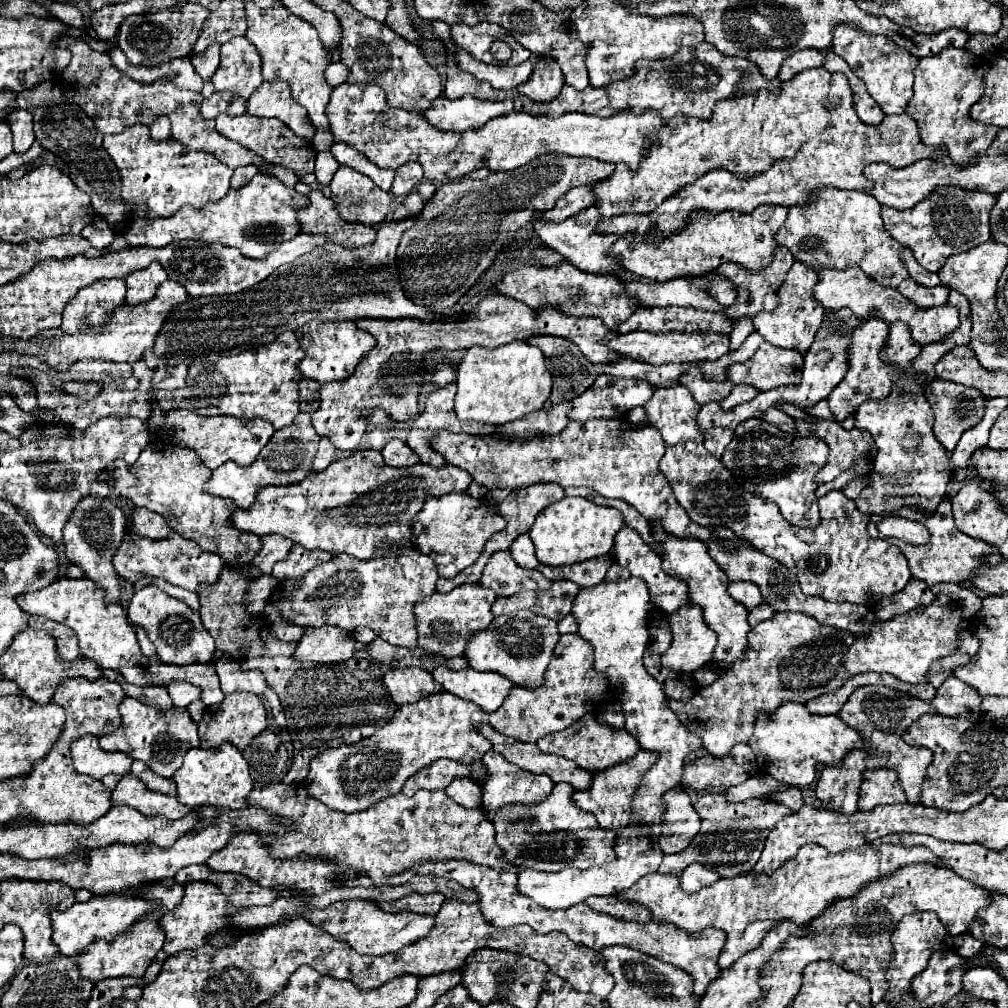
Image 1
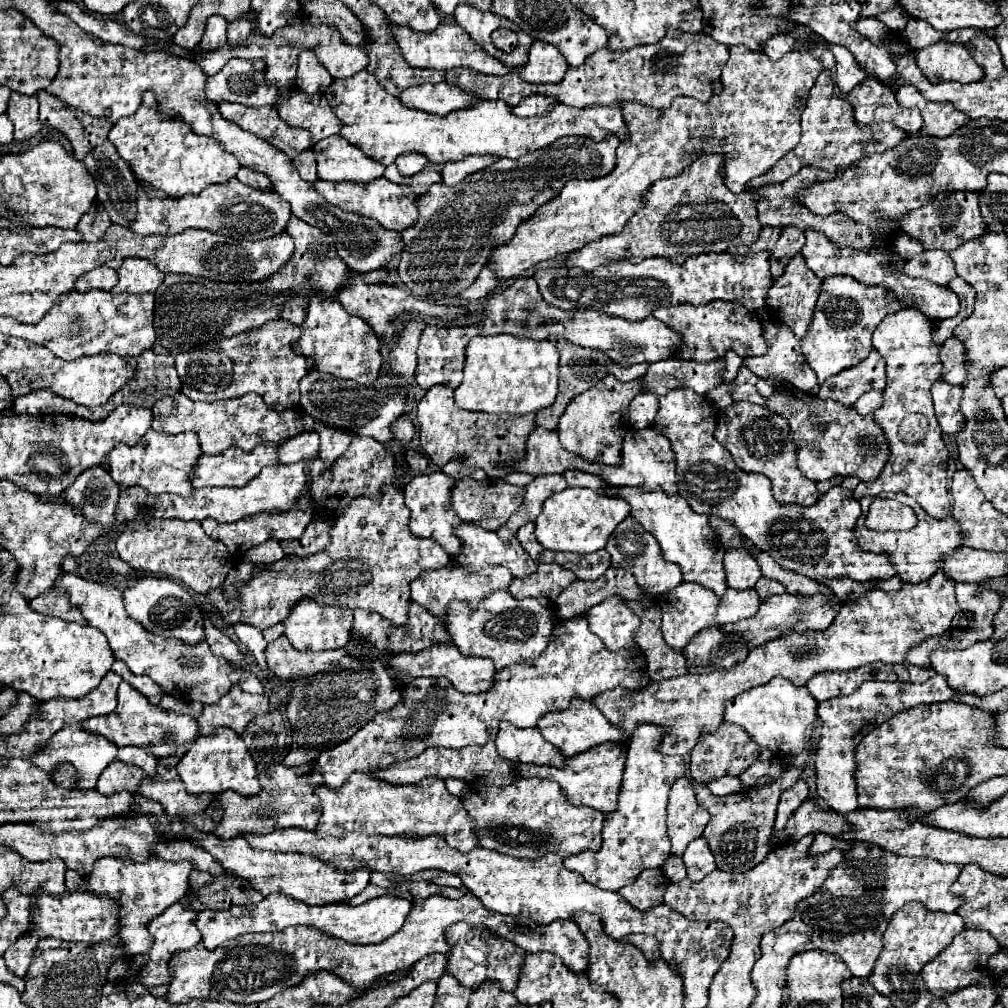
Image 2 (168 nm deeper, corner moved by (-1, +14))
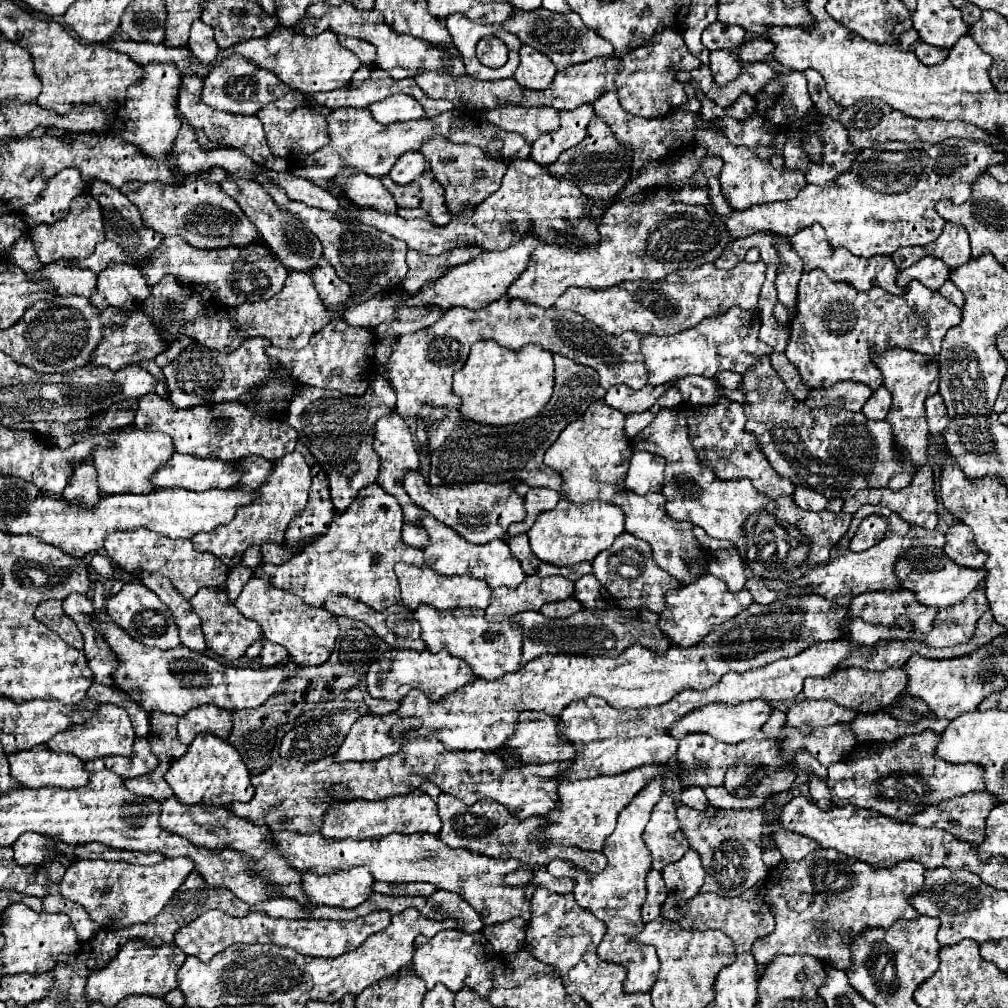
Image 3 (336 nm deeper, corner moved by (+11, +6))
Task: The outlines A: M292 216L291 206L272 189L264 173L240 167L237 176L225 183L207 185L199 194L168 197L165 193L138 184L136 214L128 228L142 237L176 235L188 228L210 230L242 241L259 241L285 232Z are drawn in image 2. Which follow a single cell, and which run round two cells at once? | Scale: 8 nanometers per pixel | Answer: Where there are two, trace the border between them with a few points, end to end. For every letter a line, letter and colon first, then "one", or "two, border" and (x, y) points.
A: two, border (235, 178), (259, 188), (271, 188)

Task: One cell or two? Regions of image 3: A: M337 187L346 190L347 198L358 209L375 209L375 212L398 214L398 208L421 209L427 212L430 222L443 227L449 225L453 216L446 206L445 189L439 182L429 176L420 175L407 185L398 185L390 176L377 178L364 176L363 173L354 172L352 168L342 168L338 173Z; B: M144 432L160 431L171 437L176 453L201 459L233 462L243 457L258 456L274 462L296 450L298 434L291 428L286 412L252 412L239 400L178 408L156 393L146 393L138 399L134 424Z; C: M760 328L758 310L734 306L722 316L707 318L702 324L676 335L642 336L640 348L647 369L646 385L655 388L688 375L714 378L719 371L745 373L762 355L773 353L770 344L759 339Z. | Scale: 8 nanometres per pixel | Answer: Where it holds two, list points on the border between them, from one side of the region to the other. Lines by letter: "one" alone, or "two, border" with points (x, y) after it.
A: two, border (382, 178), (381, 182), (384, 188), (392, 196), (398, 207)
B: one
C: one

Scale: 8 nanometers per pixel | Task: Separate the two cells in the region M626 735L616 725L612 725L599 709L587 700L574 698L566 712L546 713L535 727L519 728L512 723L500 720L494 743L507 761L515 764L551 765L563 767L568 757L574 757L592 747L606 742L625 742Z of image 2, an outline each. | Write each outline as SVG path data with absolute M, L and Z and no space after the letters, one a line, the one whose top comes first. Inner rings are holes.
M574 698L571 700L570 709L566 712L546 713L542 720L538 722L536 727L541 732L543 738L550 745L557 747L565 757L574 757L578 753L583 753L592 747L606 742L625 742L626 735L623 730L620 730L616 725L612 725L599 709L587 700Z
M500 720L494 743L499 755L515 764L551 765L560 768L565 766L568 759L542 737L536 726L519 728L508 721Z

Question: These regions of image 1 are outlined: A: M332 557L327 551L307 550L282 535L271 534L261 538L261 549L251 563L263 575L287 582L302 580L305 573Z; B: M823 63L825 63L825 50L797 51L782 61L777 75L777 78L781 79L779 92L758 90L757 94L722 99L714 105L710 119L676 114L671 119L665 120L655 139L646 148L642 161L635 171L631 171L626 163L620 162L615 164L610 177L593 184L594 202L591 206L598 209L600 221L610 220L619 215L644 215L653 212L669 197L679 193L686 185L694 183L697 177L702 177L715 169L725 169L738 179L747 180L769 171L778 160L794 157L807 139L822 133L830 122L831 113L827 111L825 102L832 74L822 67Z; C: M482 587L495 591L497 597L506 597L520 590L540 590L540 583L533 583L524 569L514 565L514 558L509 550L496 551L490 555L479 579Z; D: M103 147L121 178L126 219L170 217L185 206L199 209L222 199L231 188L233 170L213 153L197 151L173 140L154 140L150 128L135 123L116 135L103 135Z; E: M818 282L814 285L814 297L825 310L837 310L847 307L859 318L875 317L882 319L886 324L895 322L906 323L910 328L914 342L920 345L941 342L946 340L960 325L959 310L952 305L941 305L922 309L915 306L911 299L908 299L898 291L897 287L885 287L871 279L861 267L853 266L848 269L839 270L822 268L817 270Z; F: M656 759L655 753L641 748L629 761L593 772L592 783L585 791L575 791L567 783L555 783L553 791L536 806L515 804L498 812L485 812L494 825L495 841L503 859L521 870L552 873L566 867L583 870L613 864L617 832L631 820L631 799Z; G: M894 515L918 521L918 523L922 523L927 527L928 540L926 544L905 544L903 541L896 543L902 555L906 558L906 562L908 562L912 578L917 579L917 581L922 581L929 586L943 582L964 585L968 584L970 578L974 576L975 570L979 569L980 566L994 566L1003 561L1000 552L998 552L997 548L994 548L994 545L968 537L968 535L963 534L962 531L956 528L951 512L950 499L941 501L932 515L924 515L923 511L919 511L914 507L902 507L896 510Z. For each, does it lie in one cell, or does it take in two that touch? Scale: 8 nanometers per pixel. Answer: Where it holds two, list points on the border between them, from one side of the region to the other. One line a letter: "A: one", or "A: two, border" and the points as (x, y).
A: two, border (295, 544), (289, 549), (287, 555), (271, 568), (271, 573)
B: two, border (821, 67), (806, 68), (781, 82)
C: one
D: one
E: one
F: two, border (574, 790), (570, 796), (571, 800), (577, 806), (590, 812), (599, 826), (616, 832)
G: one

